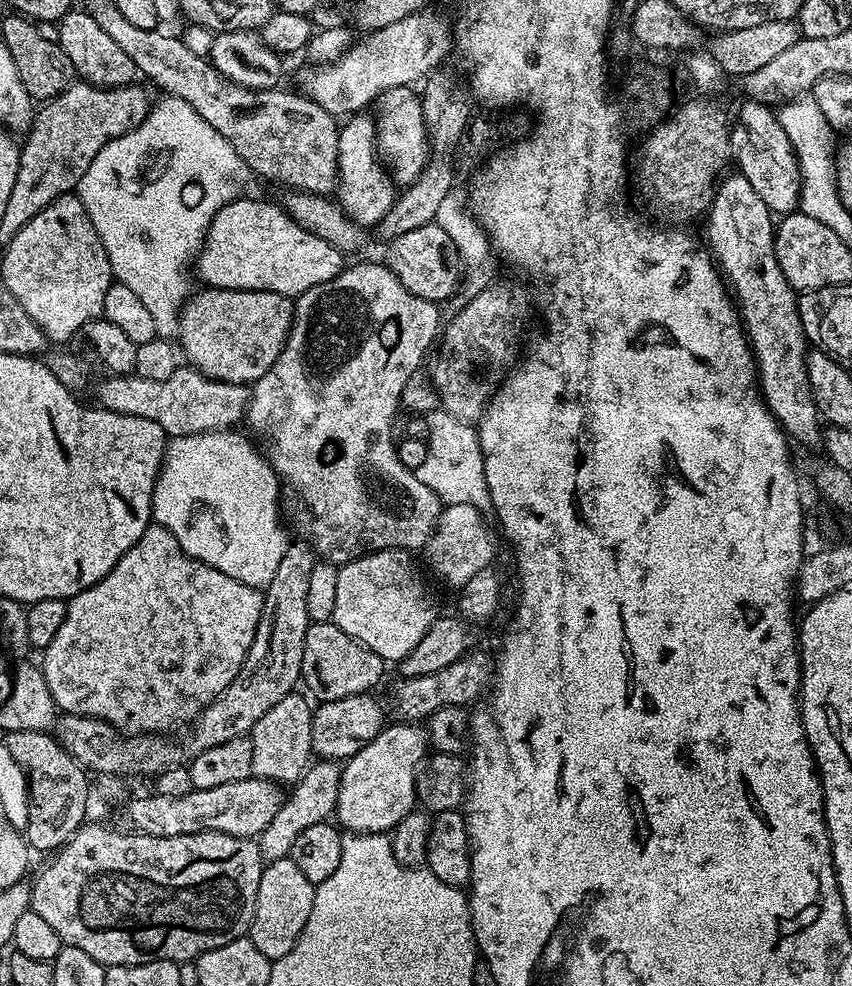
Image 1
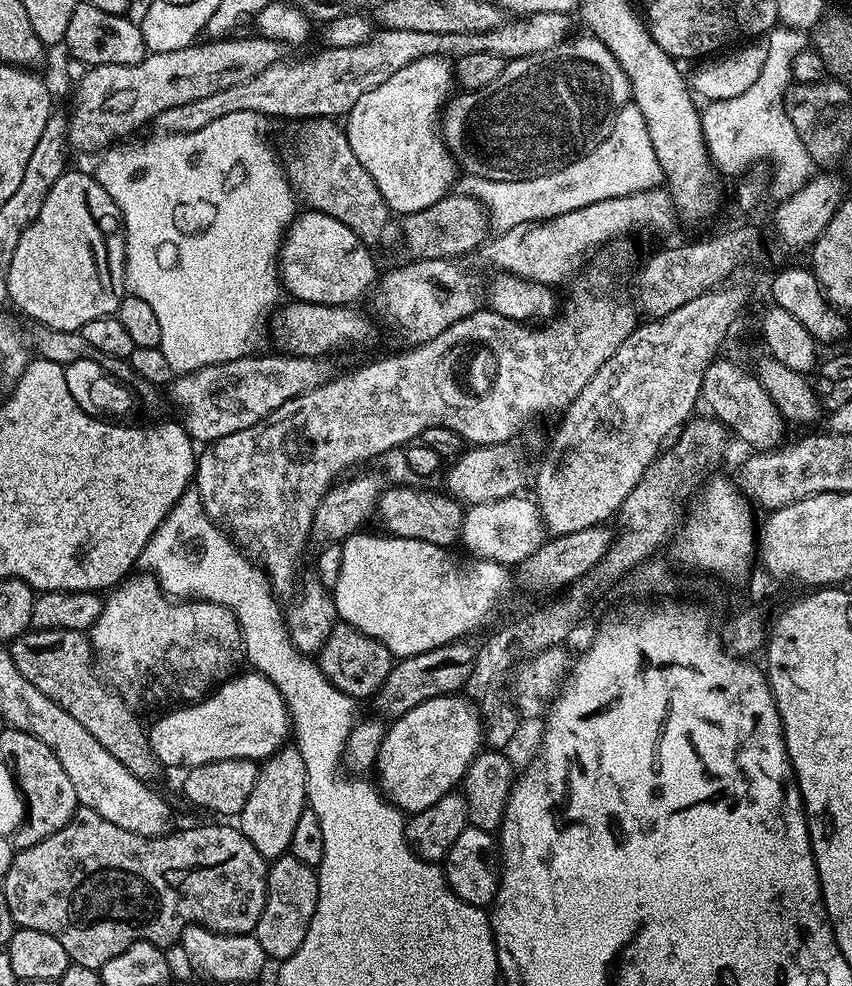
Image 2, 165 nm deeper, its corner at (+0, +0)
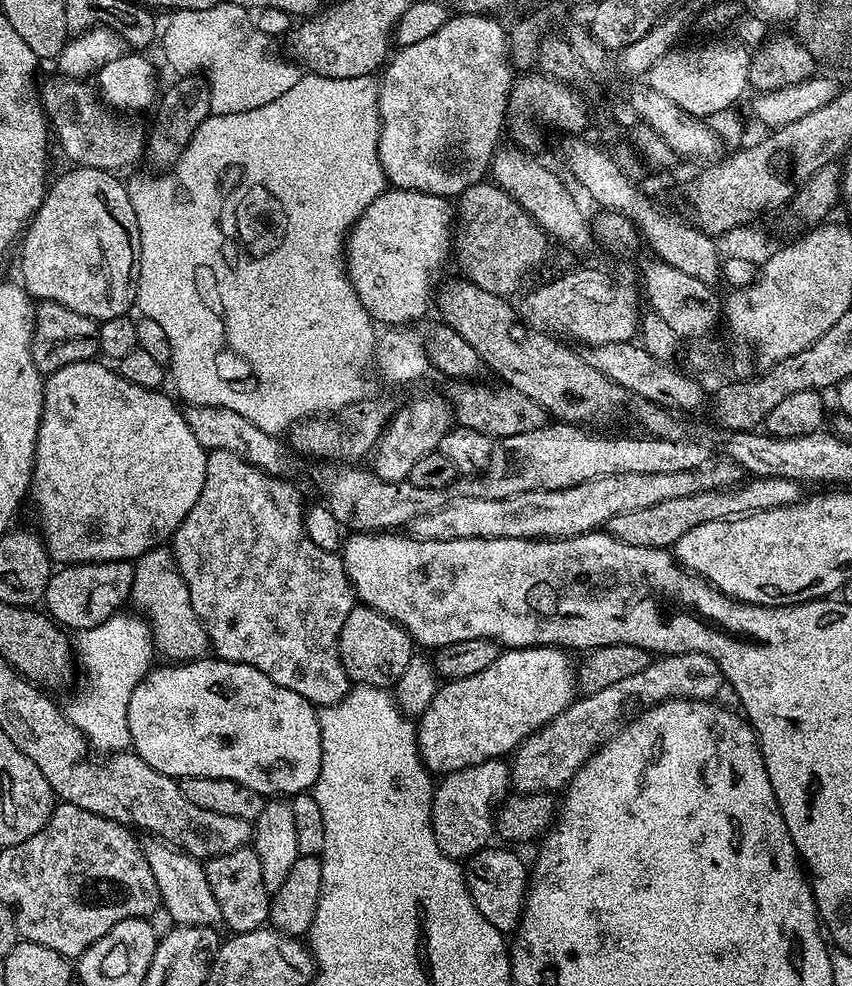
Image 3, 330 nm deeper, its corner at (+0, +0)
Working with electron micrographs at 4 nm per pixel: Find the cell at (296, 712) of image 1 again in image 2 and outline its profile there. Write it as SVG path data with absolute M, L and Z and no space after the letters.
M285 746L274 756L269 756L267 760L260 764L258 782L254 782L254 791L246 802L246 806L238 817L238 827L250 842L254 842L254 848L258 854L262 854L265 861L271 862L278 856L285 855L290 849L290 838L294 838L294 826L298 818L306 810L308 804L308 771L306 762L302 762L302 754L296 746Z

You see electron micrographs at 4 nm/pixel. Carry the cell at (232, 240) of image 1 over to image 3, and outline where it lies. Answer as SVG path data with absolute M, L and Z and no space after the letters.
M389 187L378 198L374 198L374 202L370 202L370 206L366 206L366 210L362 210L362 214L356 219L352 229L347 232L346 234L346 271L347 271L348 277L350 278L350 282L354 286L354 290L358 294L358 298L362 302L362 306L364 307L364 309L367 310L367 312L371 314L373 321L375 321L377 325L383 326L383 324L388 324L384 326L408 326L408 325L411 325L411 324L408 324L411 322L411 320L422 319L423 316L427 314L428 308L430 312L430 305L433 303L433 300L434 300L434 284L432 288L432 279L435 278L436 271L438 271L439 268L442 267L443 264L447 262L447 260L450 260L450 253L453 251L453 248L454 248L454 208L453 208L453 205L449 203L447 199L445 199L445 197L435 196L434 194L426 194L425 192L415 192L414 190L402 190L401 188Z

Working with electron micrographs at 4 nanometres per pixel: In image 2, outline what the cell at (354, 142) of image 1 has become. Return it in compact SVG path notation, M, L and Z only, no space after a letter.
M443 55L420 57L417 61L402 67L402 70L391 78L386 78L382 86L374 86L374 90L362 94L362 98L354 102L347 114L343 129L350 142L350 150L354 150L358 162L366 166L366 174L374 178L388 207L401 217L418 210L426 210L426 206L434 206L434 202L453 191L458 179L458 165L444 144L443 135L438 127L442 109L454 92L452 84L454 88L454 68Z

